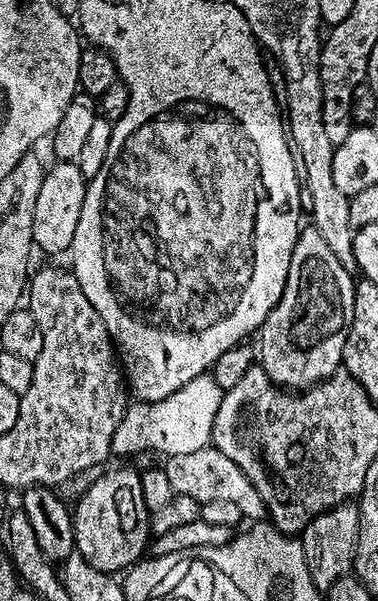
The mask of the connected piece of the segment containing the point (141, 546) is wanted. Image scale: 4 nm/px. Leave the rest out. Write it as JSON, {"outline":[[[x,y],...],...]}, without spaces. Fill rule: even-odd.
{"outline":[[[110,468],[77,500],[72,510],[76,552],[104,573],[120,574],[146,556],[151,540],[149,508],[143,503],[141,475],[136,468]]]}

